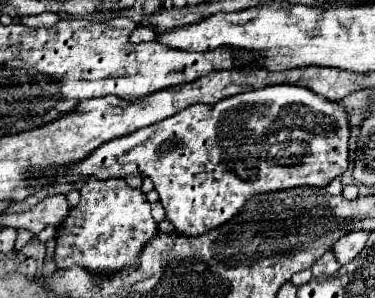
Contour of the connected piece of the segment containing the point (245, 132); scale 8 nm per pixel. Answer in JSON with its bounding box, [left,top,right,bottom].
[34,84,350,236]

